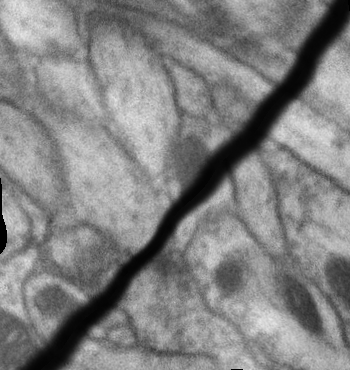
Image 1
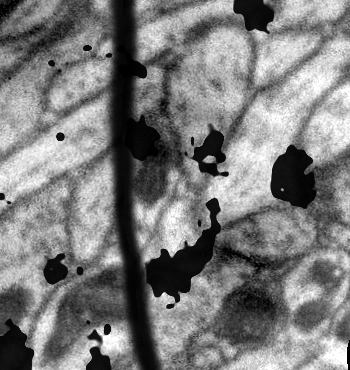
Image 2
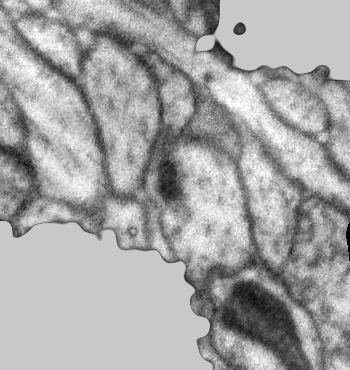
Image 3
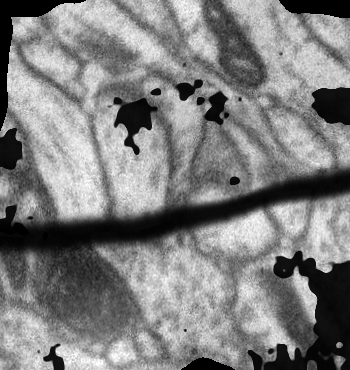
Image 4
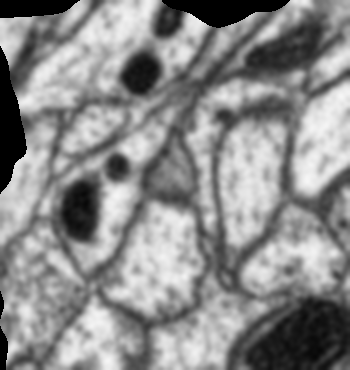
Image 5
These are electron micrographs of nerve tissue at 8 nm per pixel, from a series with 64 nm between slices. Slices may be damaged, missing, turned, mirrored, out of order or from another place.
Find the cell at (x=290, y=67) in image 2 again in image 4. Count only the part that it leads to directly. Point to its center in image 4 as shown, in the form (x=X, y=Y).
(x=59, y=66)

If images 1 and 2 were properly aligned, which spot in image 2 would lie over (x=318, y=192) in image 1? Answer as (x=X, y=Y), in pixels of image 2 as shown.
(x=25, y=221)

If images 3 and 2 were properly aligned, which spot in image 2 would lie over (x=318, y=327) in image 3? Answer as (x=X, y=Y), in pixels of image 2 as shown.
(x=36, y=308)

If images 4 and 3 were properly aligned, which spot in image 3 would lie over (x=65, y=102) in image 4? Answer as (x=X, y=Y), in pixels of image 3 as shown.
(x=54, y=72)

